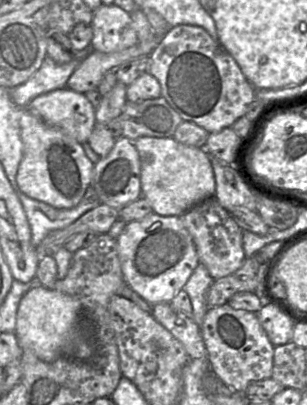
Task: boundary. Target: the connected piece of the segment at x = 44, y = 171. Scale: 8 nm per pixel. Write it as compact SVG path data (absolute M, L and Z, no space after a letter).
M20 108L19 124L23 143L23 158L16 175L19 190L54 208L75 207L91 185L94 170L94 164L86 156L82 144L25 108Z

